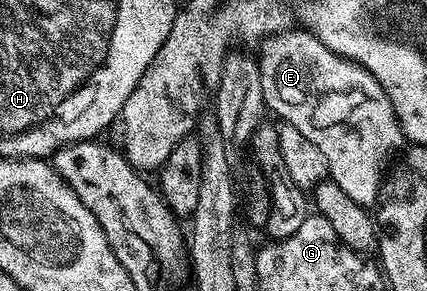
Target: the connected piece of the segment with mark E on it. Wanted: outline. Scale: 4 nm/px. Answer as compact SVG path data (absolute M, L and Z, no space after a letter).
M294 31L267 36L260 45L262 56L257 62L266 107L279 116L279 121L296 126L324 154L329 179L352 202L373 205L388 172L386 159L404 144L398 115L384 86L368 69L336 54L311 32Z

